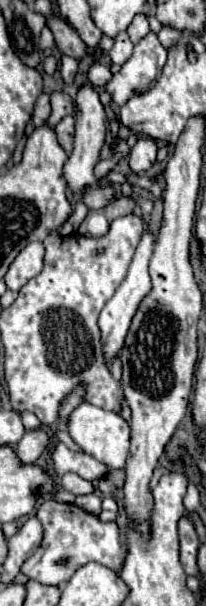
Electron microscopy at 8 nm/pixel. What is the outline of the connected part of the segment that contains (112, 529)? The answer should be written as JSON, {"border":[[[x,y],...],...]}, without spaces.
{"border":[[[52,498],[36,510],[36,516],[44,526],[44,542],[38,552],[22,564],[24,576],[44,586],[58,586],[60,582],[70,580],[74,570],[86,562],[98,562],[114,572],[122,568],[126,546],[120,540],[116,522],[100,522],[94,514],[84,512],[76,504],[60,504]]]}

